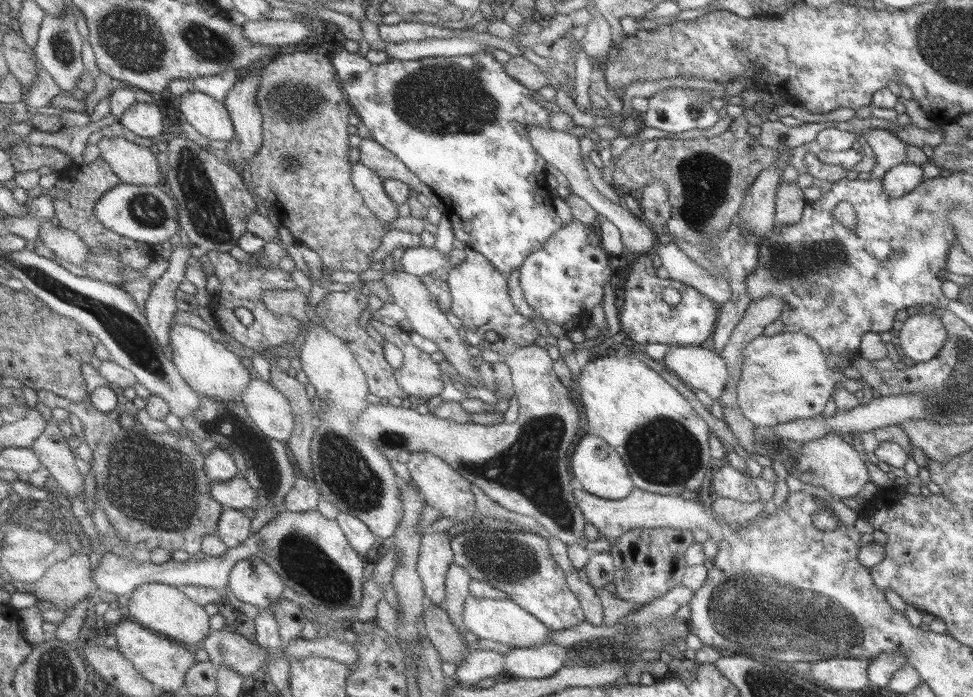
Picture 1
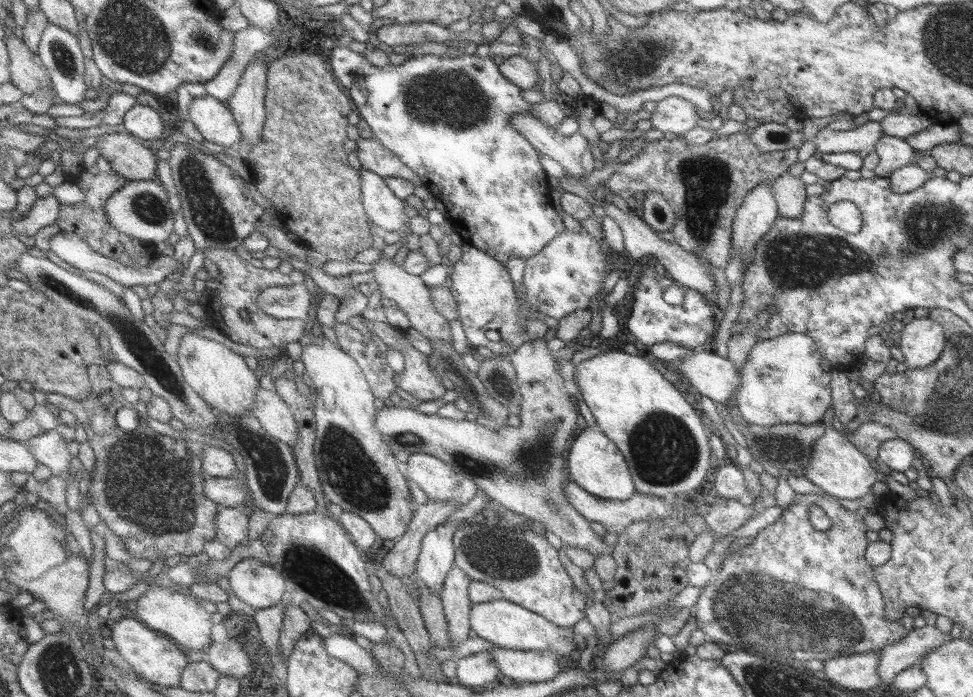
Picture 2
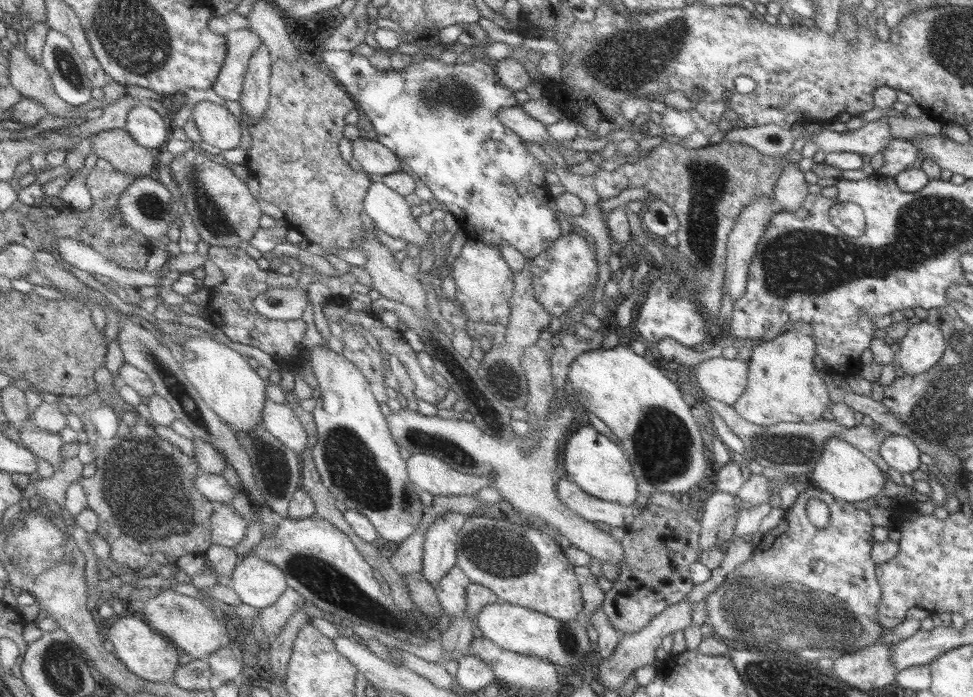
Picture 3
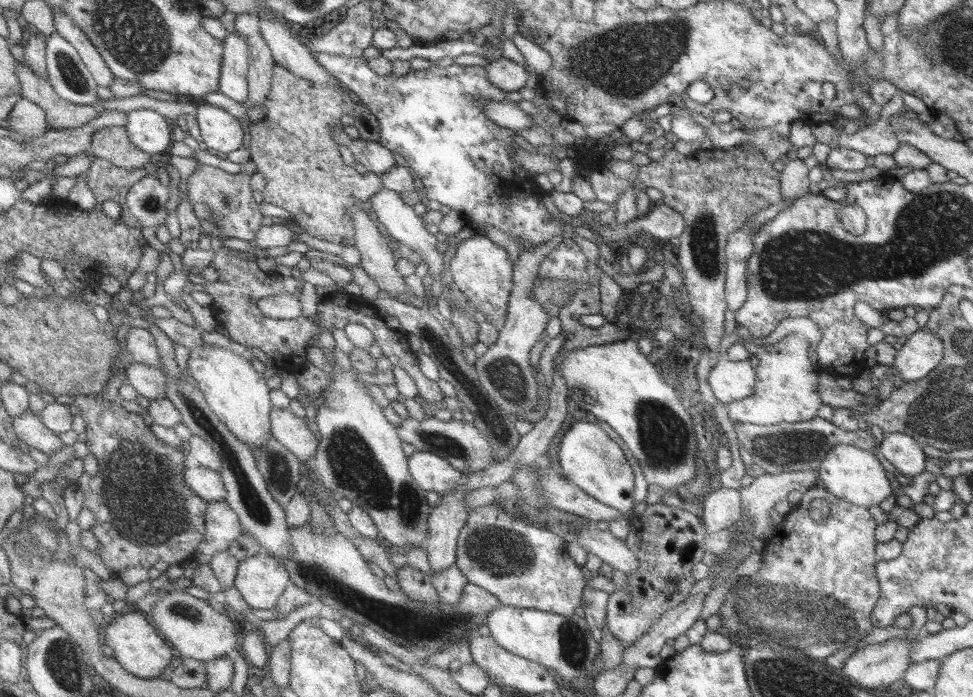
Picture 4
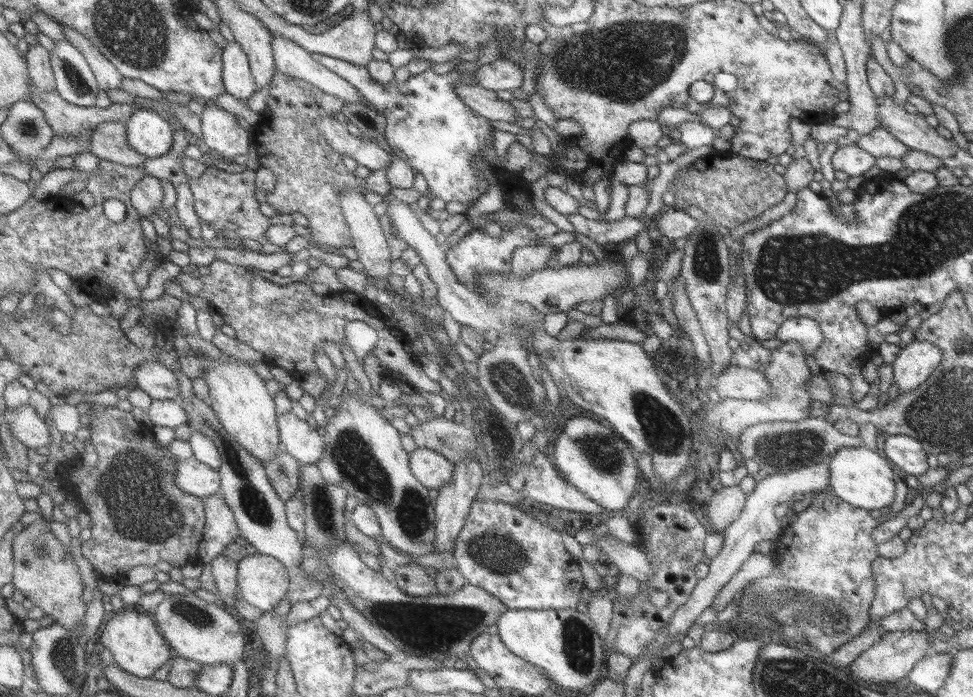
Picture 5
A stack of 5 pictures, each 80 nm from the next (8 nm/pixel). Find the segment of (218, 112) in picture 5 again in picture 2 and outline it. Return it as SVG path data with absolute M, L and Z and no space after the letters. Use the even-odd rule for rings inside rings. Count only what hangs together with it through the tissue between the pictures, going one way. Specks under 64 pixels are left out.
M211 96L195 98L189 106L191 122L204 134L207 141L226 149L236 149L242 132L227 102Z

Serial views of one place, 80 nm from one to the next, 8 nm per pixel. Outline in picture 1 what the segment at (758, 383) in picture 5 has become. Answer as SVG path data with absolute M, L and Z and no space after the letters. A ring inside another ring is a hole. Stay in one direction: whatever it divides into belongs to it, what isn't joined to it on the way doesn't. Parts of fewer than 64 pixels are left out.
M673 345L660 361L688 388L701 390L718 400L725 383L727 368L717 353L701 346Z

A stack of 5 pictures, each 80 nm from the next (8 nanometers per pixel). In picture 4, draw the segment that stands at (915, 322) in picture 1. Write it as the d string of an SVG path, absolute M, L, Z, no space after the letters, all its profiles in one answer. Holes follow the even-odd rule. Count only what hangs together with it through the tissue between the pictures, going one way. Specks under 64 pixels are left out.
M918 328L897 350L893 368L903 383L917 382L933 371L943 354L941 340L932 330Z

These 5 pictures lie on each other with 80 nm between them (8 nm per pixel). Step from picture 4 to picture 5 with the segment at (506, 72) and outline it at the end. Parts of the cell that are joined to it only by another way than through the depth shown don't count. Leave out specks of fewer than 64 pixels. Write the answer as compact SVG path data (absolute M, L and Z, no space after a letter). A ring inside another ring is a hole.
M504 57L481 65L476 71L476 84L493 92L521 88L522 68L511 59Z

